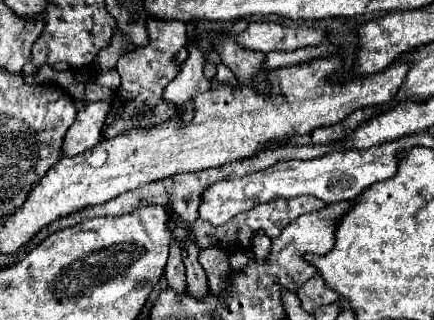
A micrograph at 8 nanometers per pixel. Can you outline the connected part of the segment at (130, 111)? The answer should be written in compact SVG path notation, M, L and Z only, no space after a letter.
M148 17L146 27L148 27L148 35L150 35L150 45L138 47L130 55L122 55L116 63L116 71L122 77L122 85L108 111L108 117L106 117L106 123L102 129L104 139L110 139L110 137L120 135L130 129L140 129L140 127L146 129L150 125L168 121L176 113L176 105L164 101L162 91L180 71L180 65L174 63L174 55L188 43L186 23L178 23L174 19L162 21L162 19Z

